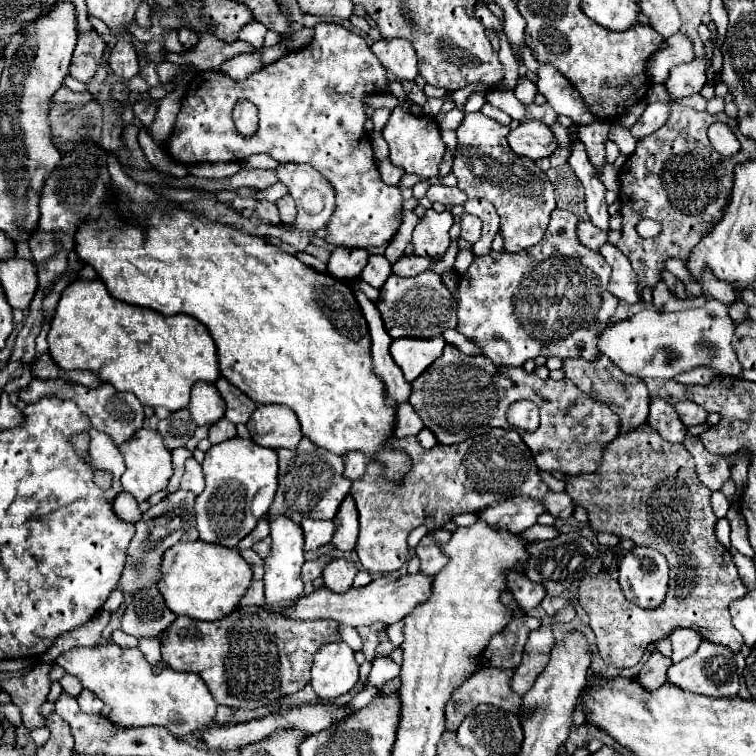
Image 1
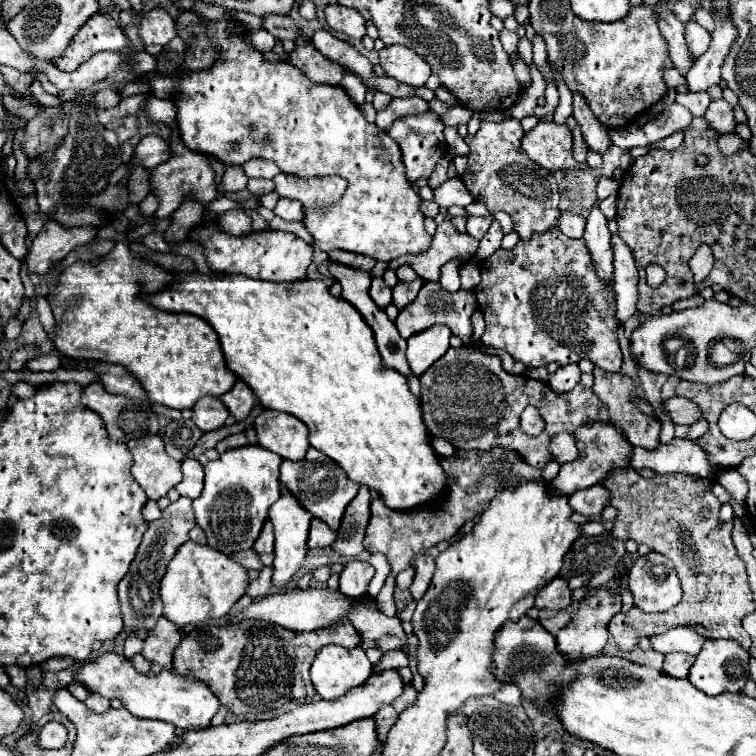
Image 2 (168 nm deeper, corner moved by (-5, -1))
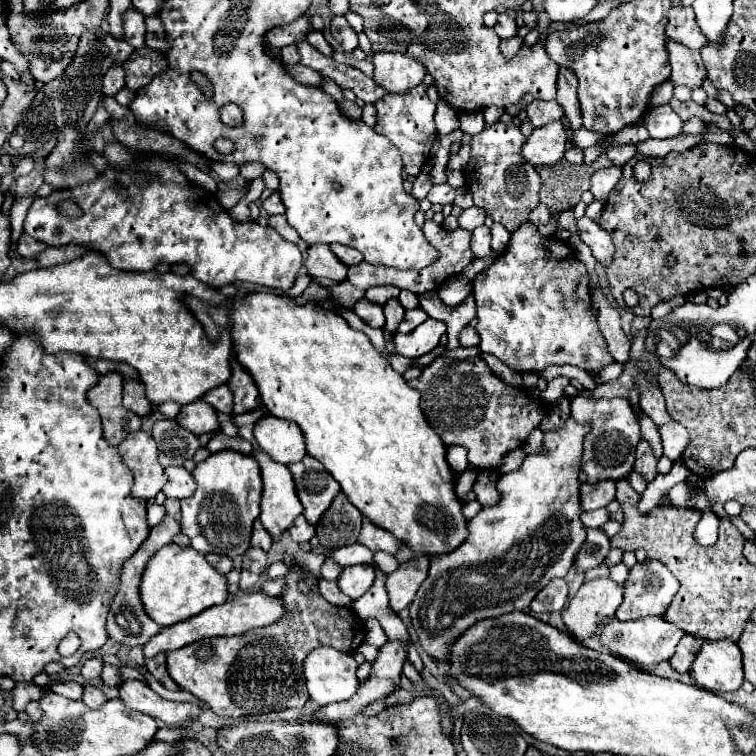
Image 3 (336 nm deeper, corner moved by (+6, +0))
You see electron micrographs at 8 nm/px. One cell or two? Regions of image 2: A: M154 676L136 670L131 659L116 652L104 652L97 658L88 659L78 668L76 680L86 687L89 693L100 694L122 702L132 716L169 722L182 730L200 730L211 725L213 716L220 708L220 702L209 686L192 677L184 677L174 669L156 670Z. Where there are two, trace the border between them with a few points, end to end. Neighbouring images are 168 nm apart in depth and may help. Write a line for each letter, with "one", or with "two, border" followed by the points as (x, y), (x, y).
A: one

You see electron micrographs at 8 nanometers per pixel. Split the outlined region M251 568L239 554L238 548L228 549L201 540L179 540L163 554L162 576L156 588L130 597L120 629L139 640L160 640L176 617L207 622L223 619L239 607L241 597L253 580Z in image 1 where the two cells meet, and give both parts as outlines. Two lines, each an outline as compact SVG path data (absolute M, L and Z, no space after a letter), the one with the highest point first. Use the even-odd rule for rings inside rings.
M179 540L173 547L167 549L163 554L161 571L162 576L156 588L163 596L165 605L175 613L176 617L184 616L199 621L217 621L230 615L238 608L239 601L247 592L253 580L252 567L241 557L238 548L228 549L221 545L208 544L205 541L196 540L184 542Z
M158 588L146 589L130 597L120 629L141 639L160 640L176 619Z

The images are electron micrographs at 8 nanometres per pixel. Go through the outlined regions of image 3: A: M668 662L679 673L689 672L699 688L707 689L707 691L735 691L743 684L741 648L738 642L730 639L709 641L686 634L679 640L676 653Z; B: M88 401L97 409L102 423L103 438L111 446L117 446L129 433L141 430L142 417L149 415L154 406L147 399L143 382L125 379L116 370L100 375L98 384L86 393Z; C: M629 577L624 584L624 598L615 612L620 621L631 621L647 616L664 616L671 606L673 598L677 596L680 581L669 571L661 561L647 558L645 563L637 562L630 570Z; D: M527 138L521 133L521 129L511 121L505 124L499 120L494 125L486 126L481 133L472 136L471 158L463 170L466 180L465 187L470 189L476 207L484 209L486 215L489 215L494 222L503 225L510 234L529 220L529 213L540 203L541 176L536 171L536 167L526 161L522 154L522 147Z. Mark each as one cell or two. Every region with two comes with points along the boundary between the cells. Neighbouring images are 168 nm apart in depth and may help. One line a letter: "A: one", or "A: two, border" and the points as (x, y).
A: two, border (704, 640), (700, 646), (700, 651), (694, 657), (689, 671)
B: two, border (125, 379), (121, 393), (122, 404), (141, 417)
C: one
D: one

